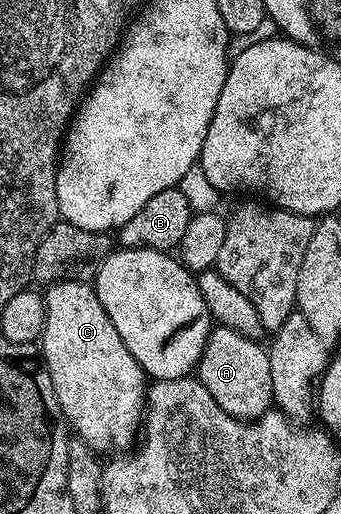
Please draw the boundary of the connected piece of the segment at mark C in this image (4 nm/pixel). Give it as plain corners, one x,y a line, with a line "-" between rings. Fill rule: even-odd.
59,280
47,288
50,289
45,289
44,292
46,320
42,324
40,355
52,378
62,418
72,429
73,435
83,440
89,448
93,448
95,453
113,453
115,450
125,449
128,446
126,444
135,439
144,419
147,374
140,362
136,362
136,358
128,354
128,346
120,342
120,334
116,334
112,318
108,318
104,306
100,306
100,298
89,283
81,280

